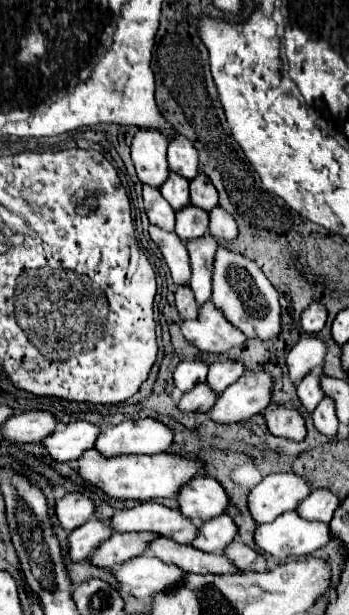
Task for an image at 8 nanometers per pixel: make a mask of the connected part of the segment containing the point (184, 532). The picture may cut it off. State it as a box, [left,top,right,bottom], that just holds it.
[109,502,197,544]

